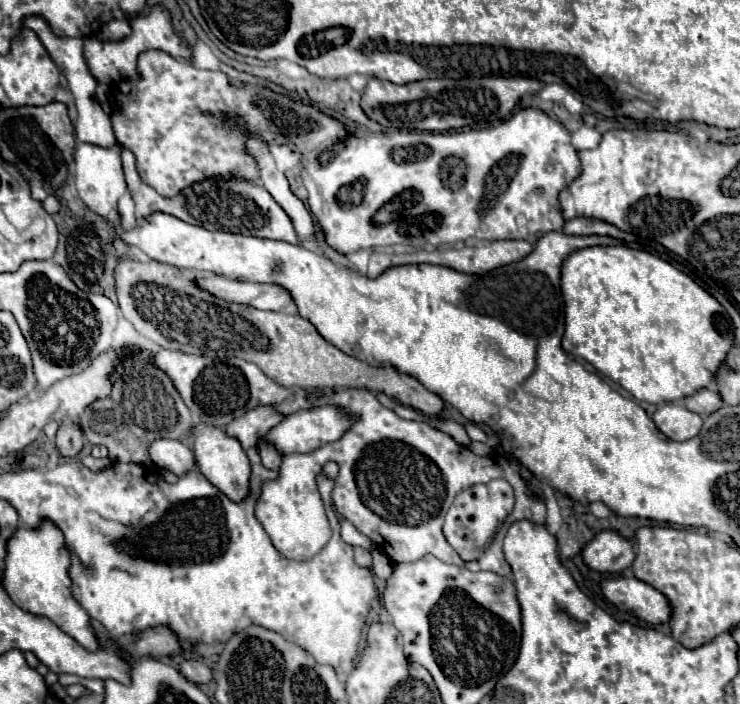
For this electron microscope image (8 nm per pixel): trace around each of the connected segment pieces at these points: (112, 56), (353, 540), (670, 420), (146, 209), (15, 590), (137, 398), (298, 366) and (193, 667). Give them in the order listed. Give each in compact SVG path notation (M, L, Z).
M154 6L148 16L132 18L130 28L132 28L130 36L126 36L122 40L100 40L96 36L90 36L84 40L84 56L86 56L86 62L88 62L88 66L90 66L92 74L96 76L98 83L112 84L112 82L116 83L124 78L136 80L138 78L136 60L146 50L162 50L174 58L182 58L186 62L192 62L192 48L176 32L176 28L172 24L172 14L164 6Z
M340 520L340 526L342 526L342 540L344 542L348 542L350 546L362 546L362 548L372 548L374 544L372 544L372 540L368 540L368 536L364 536L362 532L358 532L354 526L352 526L352 522L348 522L348 520Z
M676 402L658 406L658 410L654 412L654 422L658 430L670 440L690 440L702 428L702 418Z
M128 148L122 150L122 166L124 166L128 190L136 202L136 218L146 218L158 210L158 212L172 214L188 224L202 226L206 230L224 230L224 232L234 232L244 236L258 236L258 238L272 238L290 244L300 244L296 240L296 232L290 216L280 208L280 204L276 204L276 200L268 194L268 190L258 182L240 180L240 178L228 178L228 180L208 178L184 188L184 192L178 192L172 198L164 198L152 186L142 182L136 168L136 158Z
M44 520L36 530L18 528L8 542L8 556L4 560L4 586L16 606L26 612L50 618L88 652L96 652L100 648L98 632L92 626L88 612L84 612L84 608L80 608L80 604L70 594L68 566L70 556L64 544L64 536L52 522Z
M122 346L122 358L116 364L116 368L112 370L112 392L110 398L100 398L94 400L78 418L78 426L84 434L84 438L90 444L104 444L110 450L110 460L112 462L134 462L134 464L142 464L142 466L150 466L152 460L148 456L148 446L152 444L152 440L158 438L188 438L190 428L192 428L192 418L190 418L190 410L184 404L182 396L178 394L176 386L172 384L172 380L152 364L154 360L154 352L142 346Z
M122 256L114 268L114 288L122 316L144 338L160 348L180 350L184 354L228 358L236 356L254 362L268 378L280 386L298 388L368 388L384 392L404 406L420 410L426 416L438 416L444 402L428 392L416 378L400 374L392 366L374 368L352 358L326 342L318 330L298 314L258 310L246 304L232 304L204 292L190 272L156 260L140 262Z
M184 660L180 662L180 672L194 684L208 684L212 680L212 672L204 662Z

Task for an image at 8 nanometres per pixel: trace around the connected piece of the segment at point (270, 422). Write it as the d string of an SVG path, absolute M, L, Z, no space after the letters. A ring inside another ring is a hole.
M260 406L260 408L248 410L244 416L232 420L226 426L226 432L230 436L238 438L240 444L242 444L242 448L248 450L248 448L256 446L258 440L262 436L266 436L282 420L284 420L284 416L280 412L276 412L276 408L272 408L272 406Z

